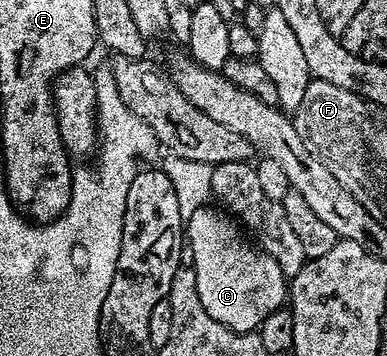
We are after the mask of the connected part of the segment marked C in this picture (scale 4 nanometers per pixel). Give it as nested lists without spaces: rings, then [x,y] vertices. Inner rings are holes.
[[[205,205],[194,209],[194,213],[186,221],[186,246],[192,251],[192,268],[198,281],[198,297],[202,297],[202,309],[206,309],[206,313],[210,313],[214,321],[222,321],[226,329],[234,329],[238,333],[256,331],[262,321],[270,317],[270,313],[285,306],[290,295],[290,283],[282,269],[278,269],[278,261],[261,251],[241,230],[237,220],[225,214],[219,206]]]

